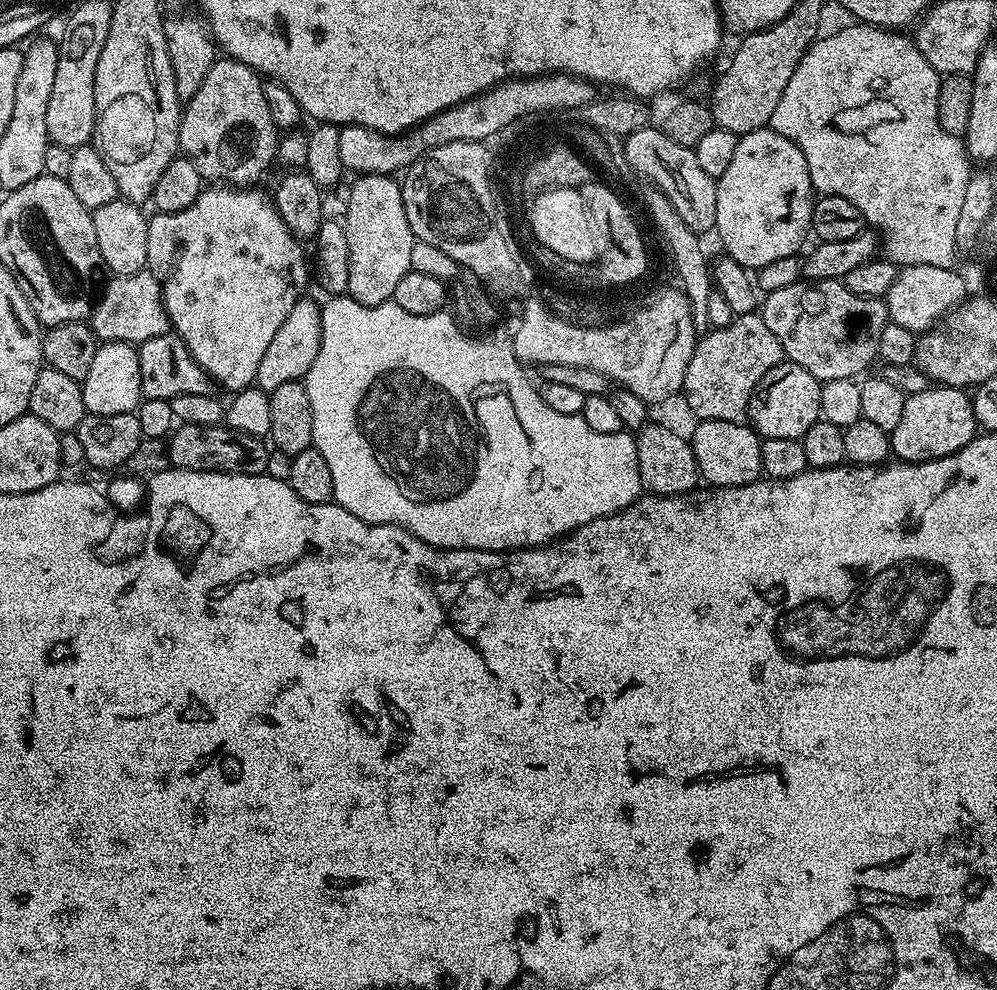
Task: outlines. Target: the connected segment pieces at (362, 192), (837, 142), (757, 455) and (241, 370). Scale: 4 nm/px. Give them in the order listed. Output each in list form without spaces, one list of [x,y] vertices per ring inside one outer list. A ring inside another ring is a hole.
[[[357,175],[348,192],[348,209],[344,212],[342,227],[346,234],[348,253],[350,254],[350,282],[347,295],[362,306],[378,306],[391,301],[394,289],[401,278],[412,271],[410,253],[416,241],[416,235],[410,230],[410,221],[406,219],[406,206],[402,202],[401,181],[392,176]]]
[[[852,22],[849,28],[840,28],[837,32],[821,35],[806,50],[802,62],[798,62],[798,70],[794,70],[786,90],[782,93],[782,99],[774,109],[772,131],[790,138],[798,150],[802,150],[802,158],[806,158],[806,170],[810,170],[810,182],[817,193],[824,196],[837,196],[846,198],[851,205],[856,206],[864,216],[865,225],[882,232],[882,256],[891,264],[900,268],[906,266],[942,266],[952,268],[955,265],[958,251],[955,244],[955,231],[957,229],[958,214],[961,213],[962,201],[965,199],[965,191],[968,179],[972,176],[968,151],[964,148],[963,139],[954,134],[946,134],[938,122],[938,90],[940,89],[941,73],[926,62],[926,58],[916,49],[915,39],[908,40],[896,30],[876,28],[872,24]]]
[[[700,420],[697,428],[690,432],[690,443],[694,450],[694,458],[698,462],[700,479],[705,485],[714,488],[729,488],[730,486],[746,486],[762,476],[762,446],[761,437],[756,435],[755,428],[744,422],[734,420]]]
[[[252,186],[205,187],[204,191],[198,194],[194,206],[186,206],[186,210],[177,212],[156,212],[149,219],[148,233],[146,234],[148,268],[157,274],[168,272],[168,277],[163,277],[162,280],[162,299],[171,331],[182,338],[182,342],[186,346],[186,350],[190,350],[194,362],[198,362],[198,366],[202,366],[206,375],[219,387],[221,384],[228,394],[235,394],[241,392],[243,388],[251,388],[255,385],[258,366],[262,356],[266,353],[267,346],[273,341],[274,334],[277,333],[290,310],[294,308],[294,304],[305,295],[304,287],[307,286],[308,280],[310,284],[310,260],[309,257],[308,260],[304,257],[304,248],[300,245],[303,244],[301,237],[293,234],[286,226],[286,222],[278,214],[275,203],[269,197],[267,200],[262,193],[256,191],[260,190]]]

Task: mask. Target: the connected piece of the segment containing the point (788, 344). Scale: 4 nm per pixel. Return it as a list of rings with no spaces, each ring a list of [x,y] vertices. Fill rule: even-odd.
[[[809,280],[782,286],[782,290],[774,290],[763,297],[762,315],[766,326],[770,326],[770,334],[778,338],[785,357],[791,363],[802,366],[802,370],[810,370],[810,374],[821,382],[834,378],[856,380],[863,377],[869,371],[867,368],[877,363],[878,338],[882,338],[882,330],[890,323],[883,299],[850,294],[850,290],[846,290],[839,280]]]

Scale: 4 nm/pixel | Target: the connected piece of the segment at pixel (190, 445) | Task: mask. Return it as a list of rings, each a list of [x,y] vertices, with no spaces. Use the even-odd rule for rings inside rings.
[[[223,423],[214,426],[180,424],[167,437],[166,447],[171,467],[191,472],[237,472],[243,476],[265,475],[270,451],[269,445],[261,437],[239,432]]]

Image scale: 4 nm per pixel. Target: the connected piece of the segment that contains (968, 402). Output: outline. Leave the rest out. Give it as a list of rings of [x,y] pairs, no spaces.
[[[929,386],[913,396],[904,397],[902,418],[890,433],[892,456],[905,464],[946,458],[966,446],[978,434],[972,397],[965,389]]]

